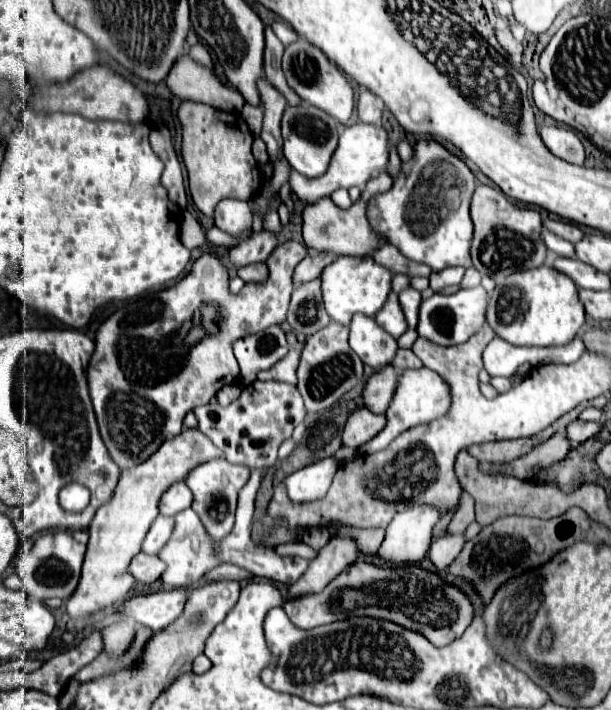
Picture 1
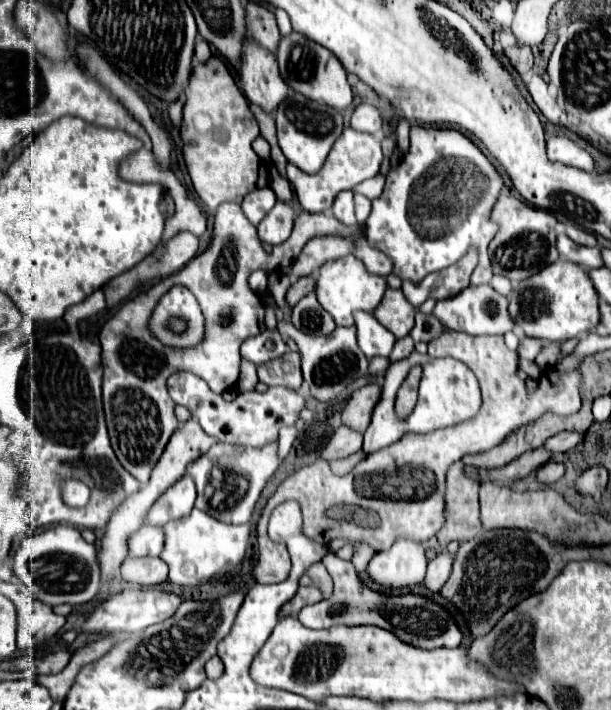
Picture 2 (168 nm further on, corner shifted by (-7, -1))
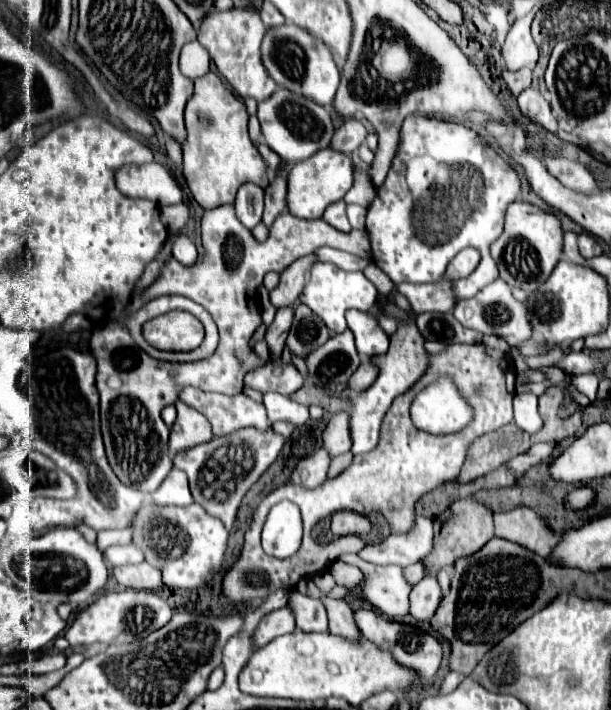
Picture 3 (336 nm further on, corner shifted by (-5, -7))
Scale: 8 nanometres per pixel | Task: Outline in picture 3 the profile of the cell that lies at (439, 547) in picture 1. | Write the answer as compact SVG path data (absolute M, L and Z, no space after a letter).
M428 575L420 583L416 583L410 593L410 613L414 615L414 619L416 621L430 619L440 605L440 597L442 591L434 575Z

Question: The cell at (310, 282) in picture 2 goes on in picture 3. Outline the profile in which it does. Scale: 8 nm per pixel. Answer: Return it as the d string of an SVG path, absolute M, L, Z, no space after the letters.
M288 305L288 307L282 307L276 311L276 319L266 331L266 343L270 345L270 349L274 349L274 357L282 353L282 347L288 337L288 331L292 327L292 321L294 321L294 305Z

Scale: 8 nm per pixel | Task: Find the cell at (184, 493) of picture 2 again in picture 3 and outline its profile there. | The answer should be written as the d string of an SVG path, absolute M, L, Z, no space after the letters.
M172 469L168 477L162 481L162 485L154 493L150 493L150 501L158 507L166 507L166 505L188 507L190 503L194 503L188 489L186 473L182 473L180 469Z

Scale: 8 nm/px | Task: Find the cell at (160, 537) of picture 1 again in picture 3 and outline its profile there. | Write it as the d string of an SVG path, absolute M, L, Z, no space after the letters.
M122 545L122 547L108 547L104 551L106 561L116 567L116 565L126 565L126 563L140 563L144 561L144 553L136 545Z

